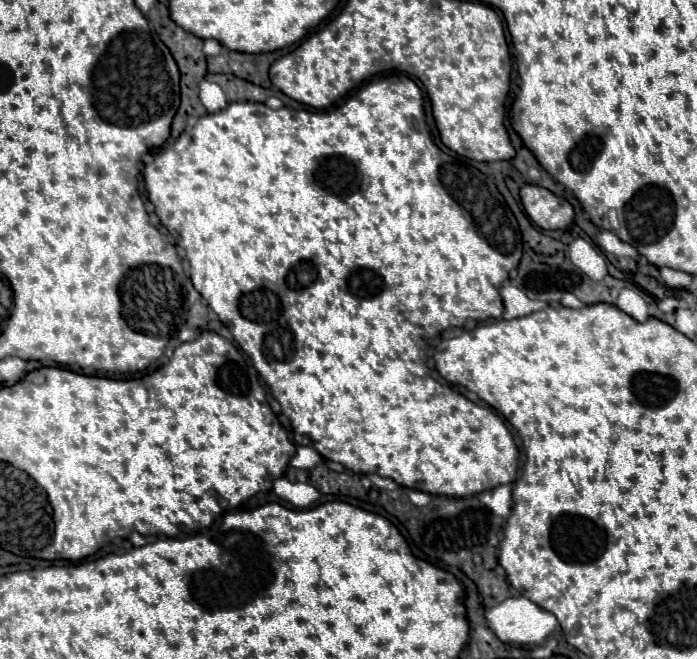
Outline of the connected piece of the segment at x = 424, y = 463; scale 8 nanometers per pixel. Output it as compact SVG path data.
M386 73L368 81L342 107L332 111L294 111L286 107L270 109L264 103L230 103L218 113L200 117L170 149L154 157L144 169L144 183L148 201L154 205L160 223L172 225L178 235L178 245L182 245L184 257L190 263L194 289L252 359L252 365L288 417L296 445L312 447L324 459L336 461L354 473L376 473L402 487L432 495L468 497L512 483L518 469L518 447L502 419L488 407L468 401L464 395L452 391L450 385L442 385L430 377L424 338L452 327L464 327L468 319L500 319L504 313L500 287L520 263L522 237L512 211L484 167L484 163L440 151L424 125L420 87L404 73Z

